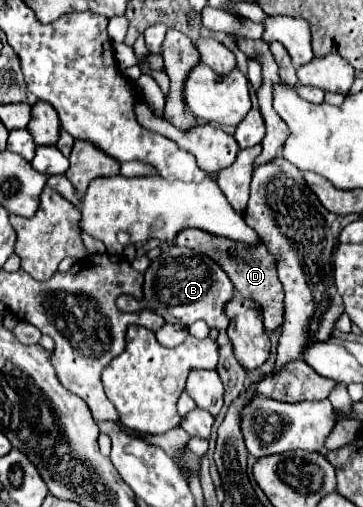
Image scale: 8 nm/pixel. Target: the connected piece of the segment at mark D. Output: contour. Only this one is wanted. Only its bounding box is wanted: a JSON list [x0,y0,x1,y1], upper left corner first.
[176,229,284,331]

